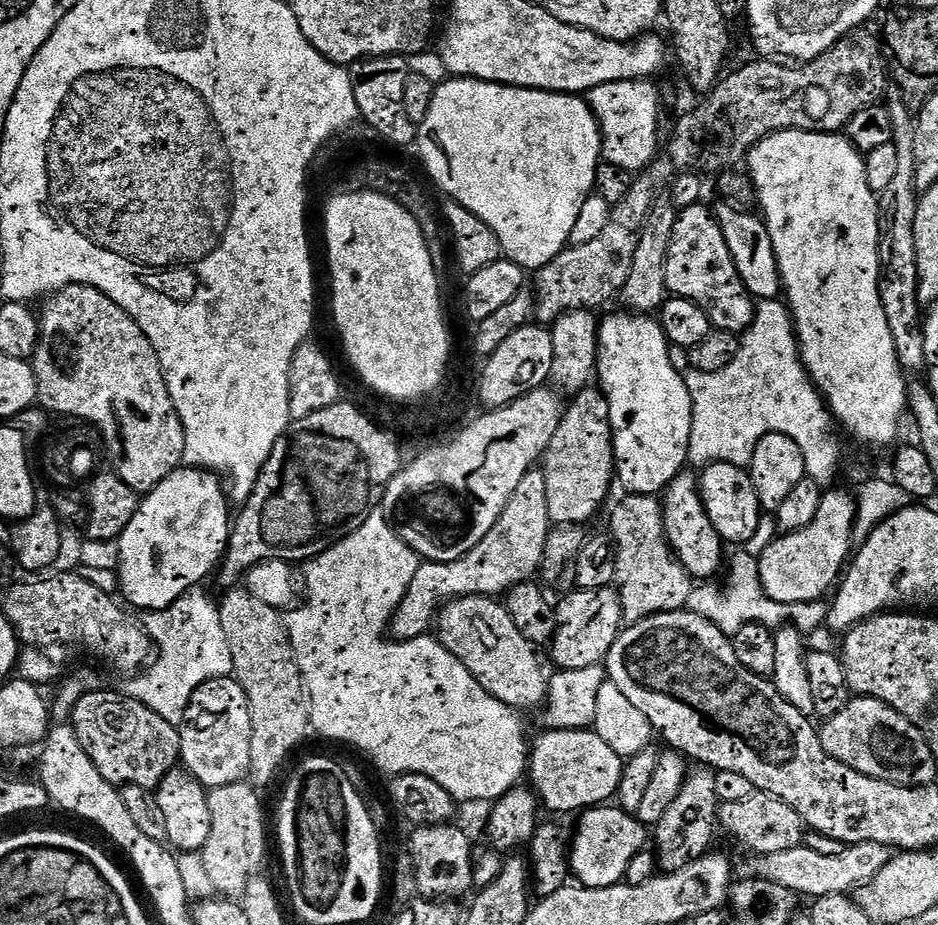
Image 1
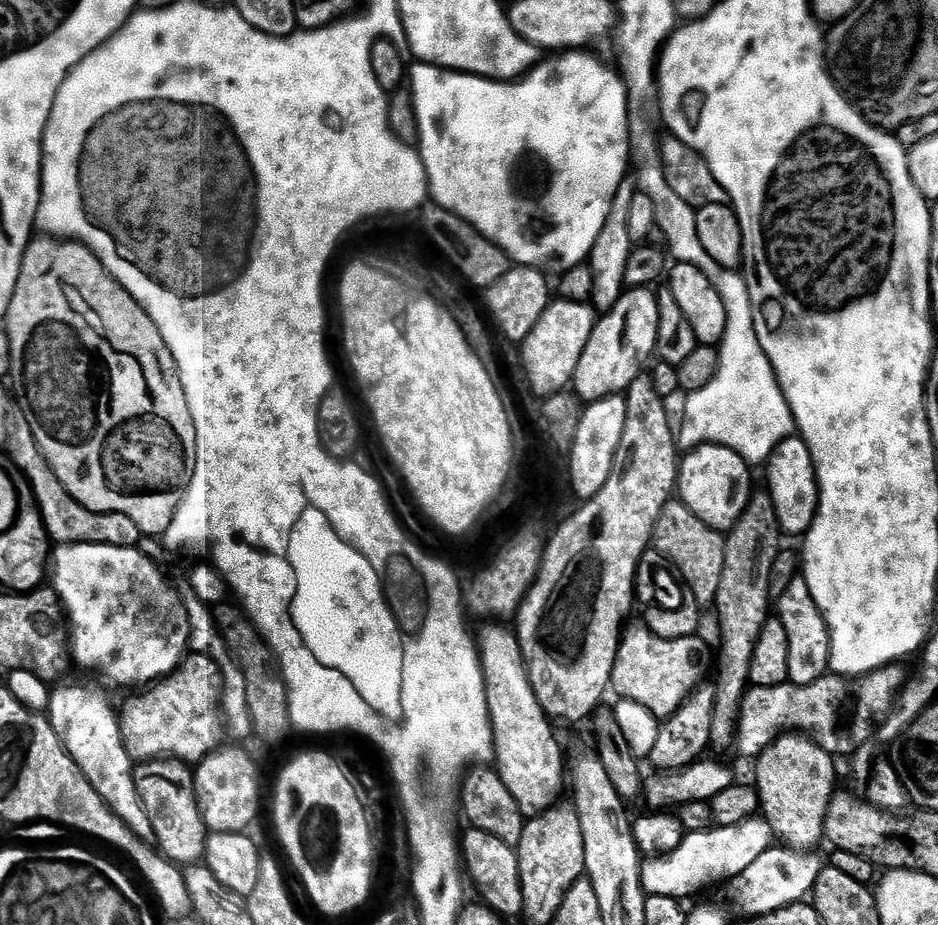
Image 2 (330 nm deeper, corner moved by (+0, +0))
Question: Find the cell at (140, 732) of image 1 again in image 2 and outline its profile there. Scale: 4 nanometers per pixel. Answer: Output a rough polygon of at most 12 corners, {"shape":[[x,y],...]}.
{"shape":[[141,763],[136,789],[159,851],[201,863],[210,830],[193,769]]}

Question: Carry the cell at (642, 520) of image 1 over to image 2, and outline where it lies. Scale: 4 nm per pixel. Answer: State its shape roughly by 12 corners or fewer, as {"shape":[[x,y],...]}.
{"shape":[[670,502],[654,548],[682,575],[691,599],[715,605],[725,533]]}

